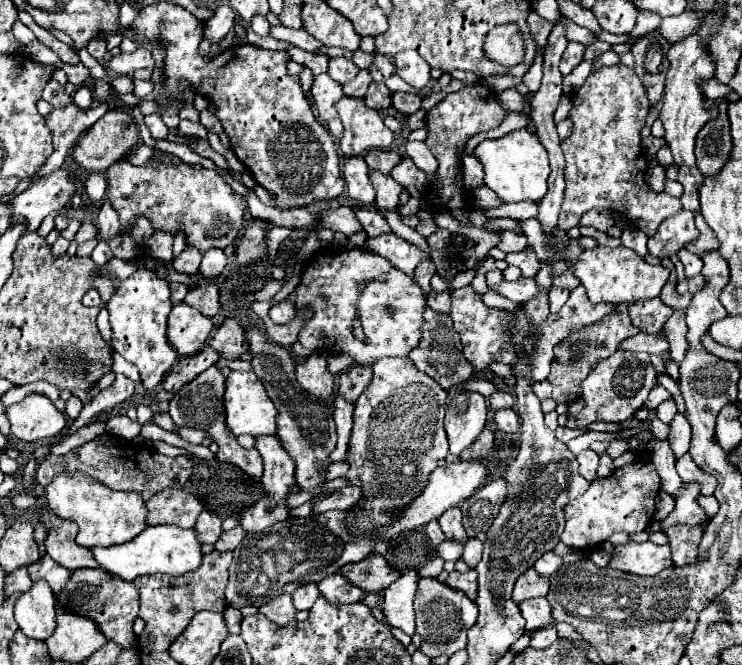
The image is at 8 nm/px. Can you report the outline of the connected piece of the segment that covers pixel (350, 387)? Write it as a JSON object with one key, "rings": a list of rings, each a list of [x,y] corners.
{"rings":[[[353,364],[343,374],[339,374],[339,388],[337,388],[337,392],[341,396],[345,396],[349,402],[355,402],[359,398],[359,394],[369,386],[371,376],[373,376],[371,366],[357,366],[357,364]]]}

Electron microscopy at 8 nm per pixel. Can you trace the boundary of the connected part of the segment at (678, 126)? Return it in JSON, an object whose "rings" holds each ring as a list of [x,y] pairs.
{"rings":[[[693,34],[689,36],[685,42],[675,44],[669,48],[667,52],[667,60],[671,62],[671,68],[667,72],[665,78],[665,90],[663,90],[663,106],[659,112],[659,118],[665,126],[665,142],[673,152],[673,164],[679,168],[679,176],[677,182],[681,182],[683,186],[683,208],[691,210],[693,214],[699,212],[699,186],[703,182],[703,176],[699,174],[697,166],[695,166],[695,154],[693,154],[693,146],[695,146],[695,136],[697,132],[717,116],[717,108],[711,108],[709,112],[703,110],[703,94],[699,90],[699,86],[695,86],[697,80],[709,80],[713,78],[713,70],[715,64],[711,62],[707,50],[699,44],[699,36]]]}

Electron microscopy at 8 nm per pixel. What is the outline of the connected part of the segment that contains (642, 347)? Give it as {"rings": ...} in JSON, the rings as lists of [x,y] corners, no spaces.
{"rings":[[[637,334],[635,338],[627,338],[621,348],[631,350],[631,352],[647,352],[647,354],[665,354],[669,352],[669,342],[667,338],[659,336],[659,334]]]}

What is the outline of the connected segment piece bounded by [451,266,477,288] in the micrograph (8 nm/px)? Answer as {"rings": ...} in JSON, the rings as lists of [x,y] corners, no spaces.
{"rings":[[[475,266],[472,269],[467,270],[467,272],[459,272],[451,284],[453,284],[455,288],[465,288],[465,286],[469,286],[476,274],[476,270],[477,267]]]}

